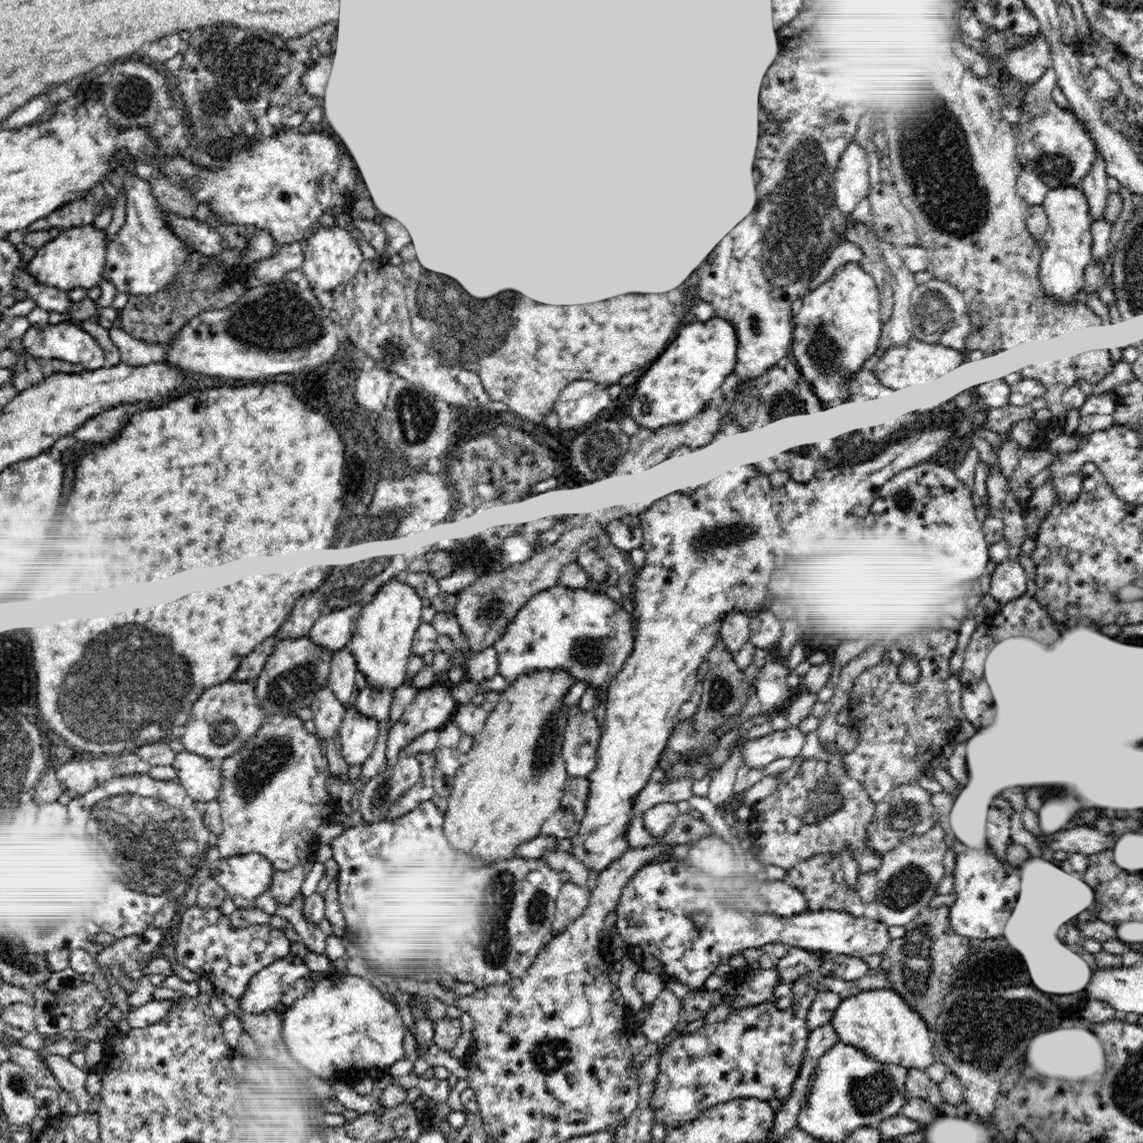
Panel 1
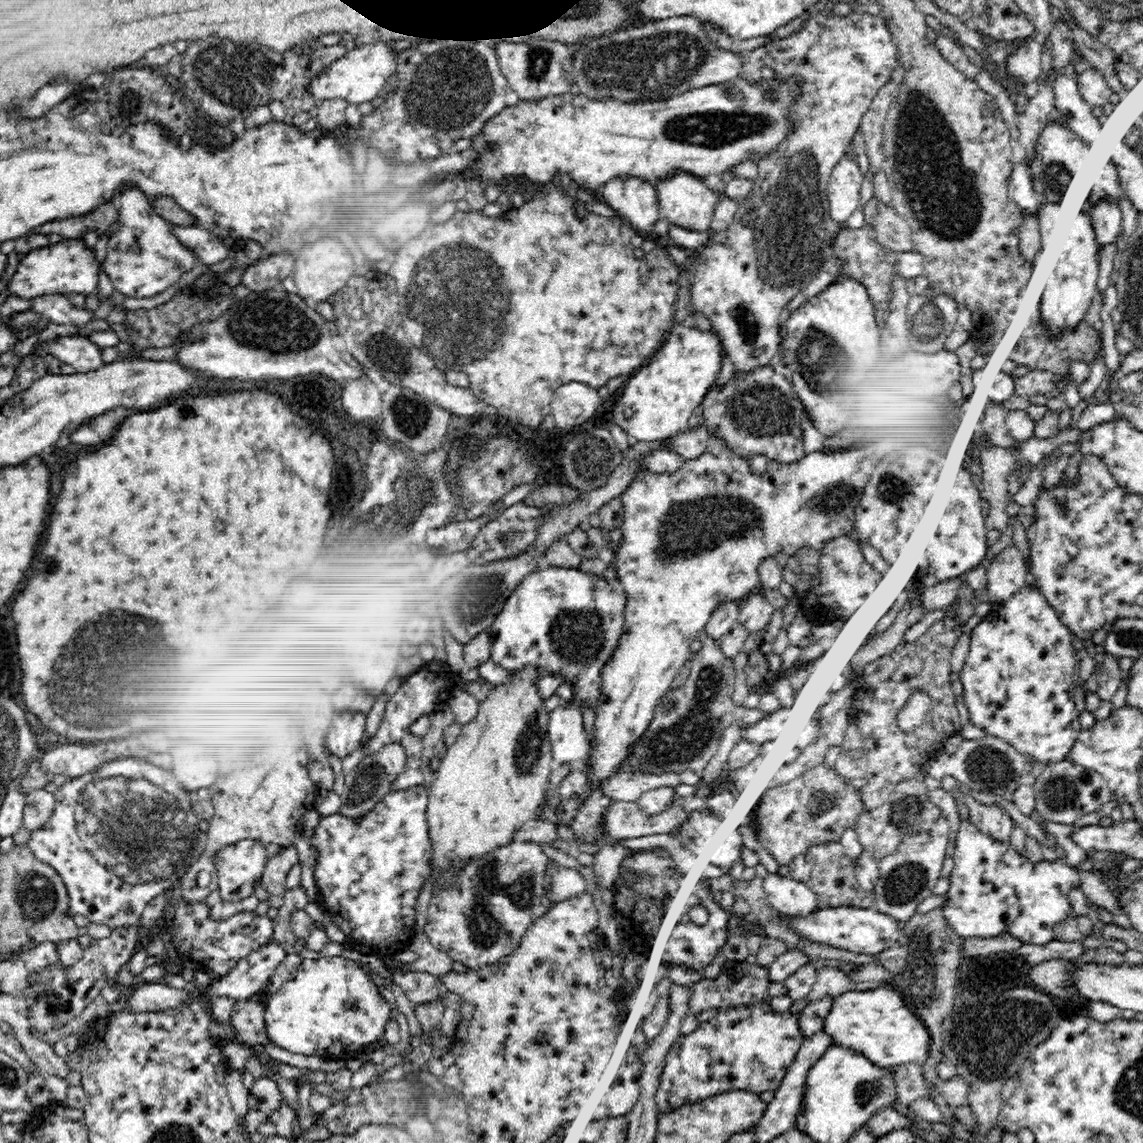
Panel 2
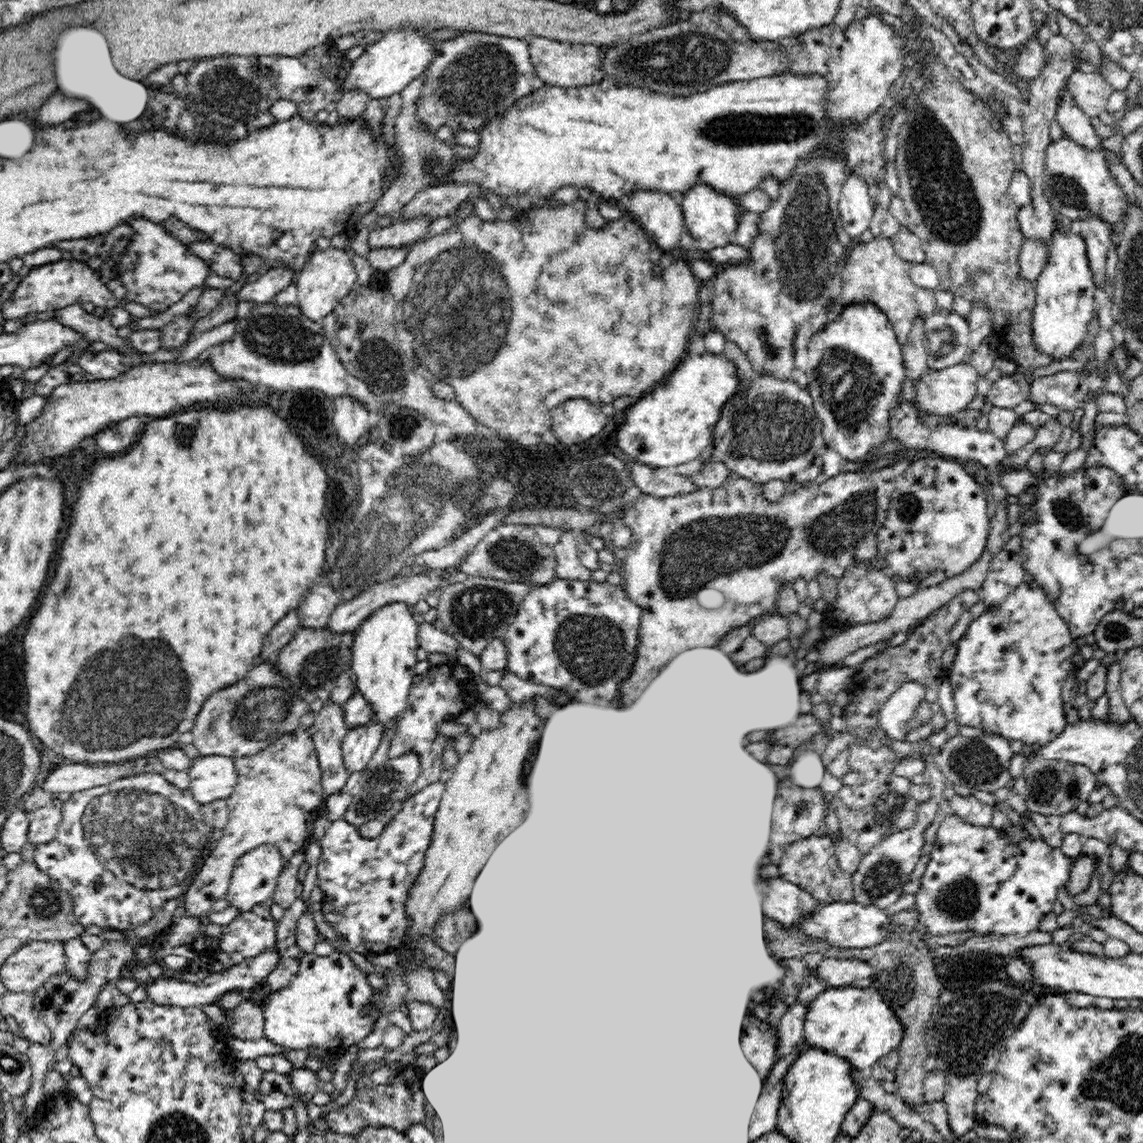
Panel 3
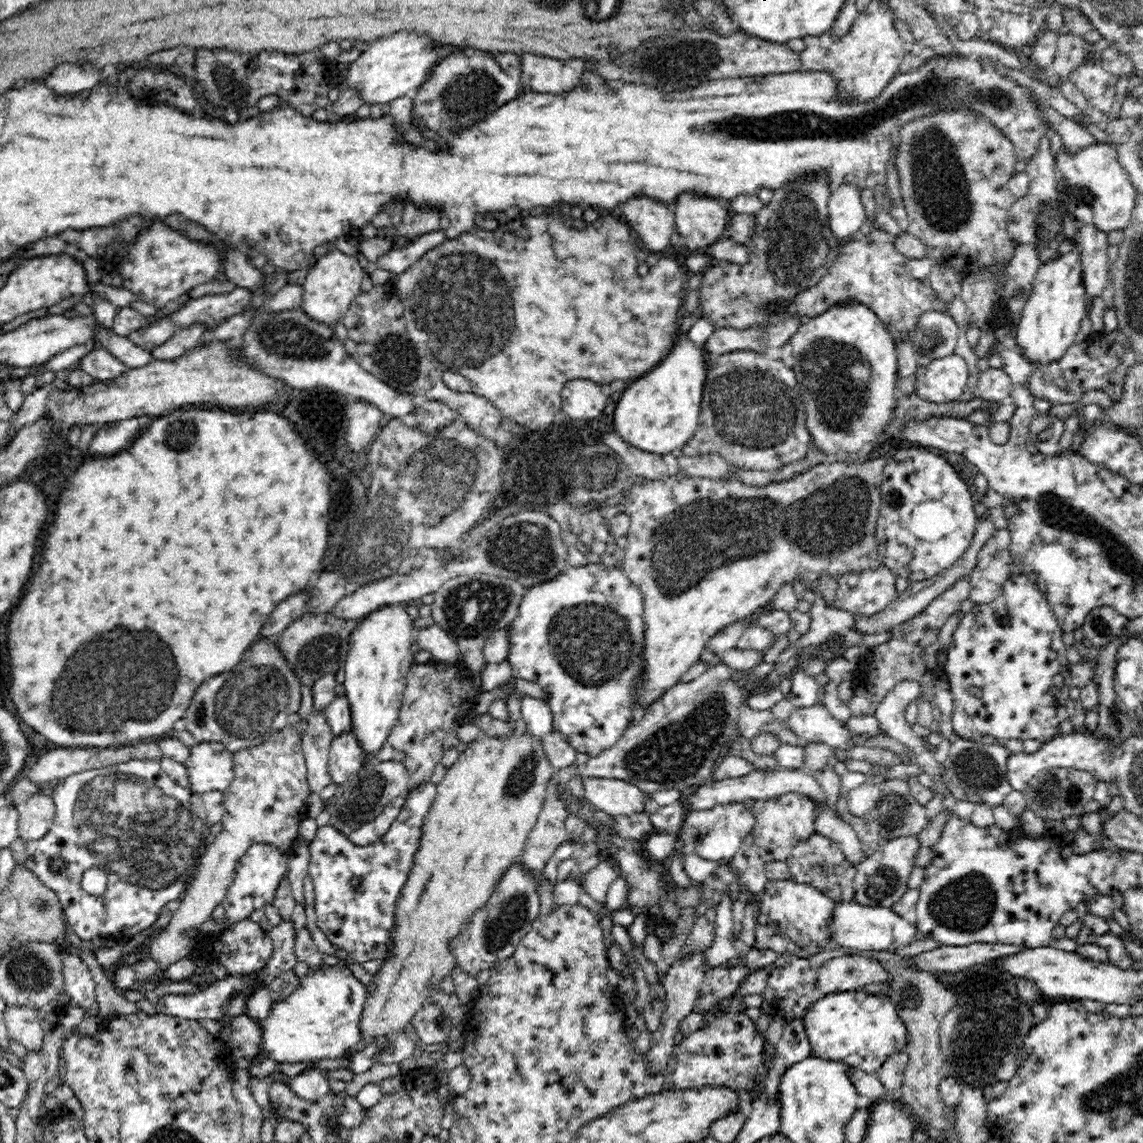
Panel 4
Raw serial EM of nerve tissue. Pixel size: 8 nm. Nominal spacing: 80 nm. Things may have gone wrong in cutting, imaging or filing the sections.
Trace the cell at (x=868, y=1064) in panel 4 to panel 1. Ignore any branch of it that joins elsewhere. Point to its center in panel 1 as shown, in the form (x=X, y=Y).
(x=879, y=1023)

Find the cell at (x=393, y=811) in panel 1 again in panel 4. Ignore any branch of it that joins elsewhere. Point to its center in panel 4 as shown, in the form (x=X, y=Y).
(x=438, y=698)

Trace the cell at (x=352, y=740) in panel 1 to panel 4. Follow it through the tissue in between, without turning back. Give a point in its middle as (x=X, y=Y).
(x=345, y=758)

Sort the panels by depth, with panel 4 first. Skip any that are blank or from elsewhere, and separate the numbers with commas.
4, 3, 2, 1

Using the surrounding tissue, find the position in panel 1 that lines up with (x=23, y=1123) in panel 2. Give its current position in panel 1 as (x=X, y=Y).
(x=32, y=1133)

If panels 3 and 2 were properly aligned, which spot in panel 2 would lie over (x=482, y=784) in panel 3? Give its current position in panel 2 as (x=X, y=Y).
(x=467, y=783)

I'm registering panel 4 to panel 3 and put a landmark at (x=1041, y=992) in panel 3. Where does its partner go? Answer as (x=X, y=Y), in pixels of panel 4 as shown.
(x=1055, y=999)

